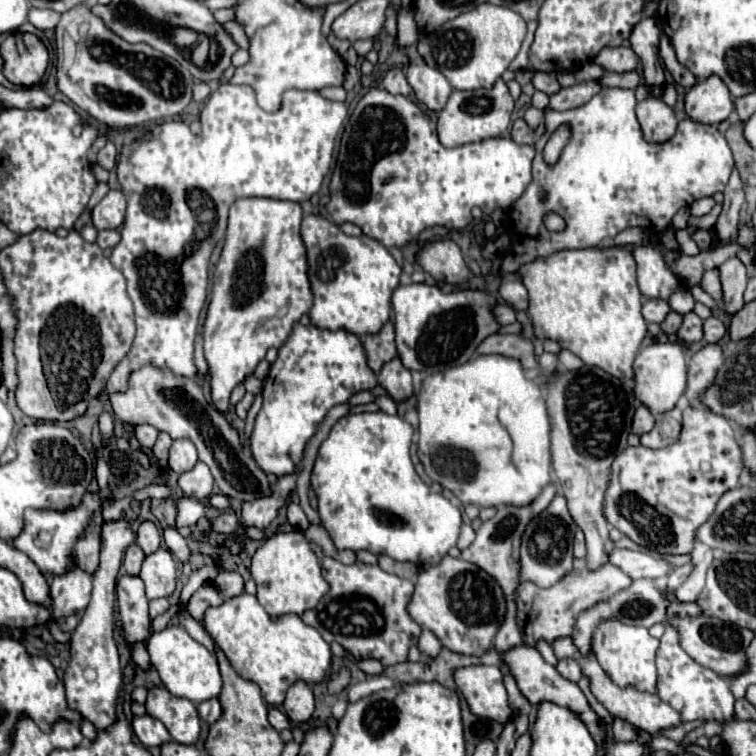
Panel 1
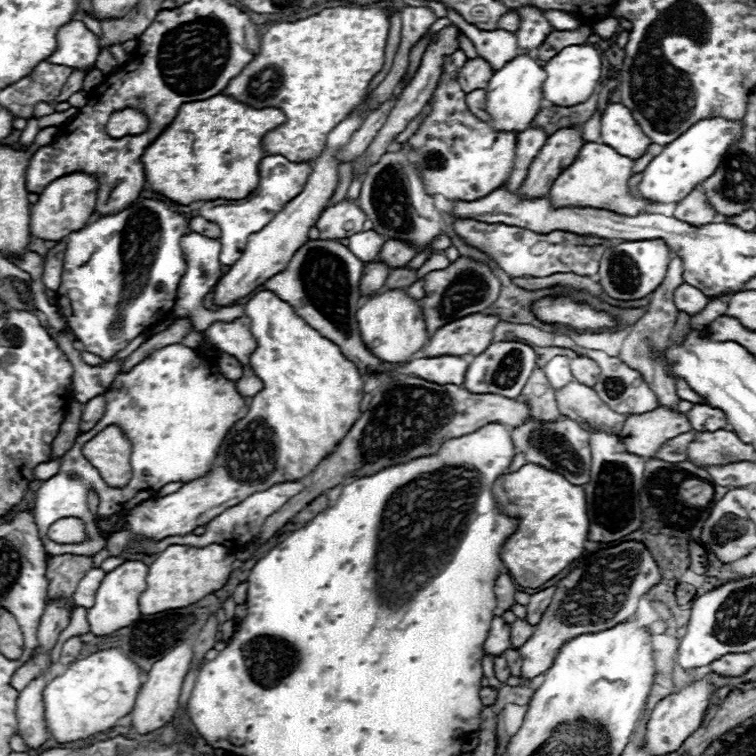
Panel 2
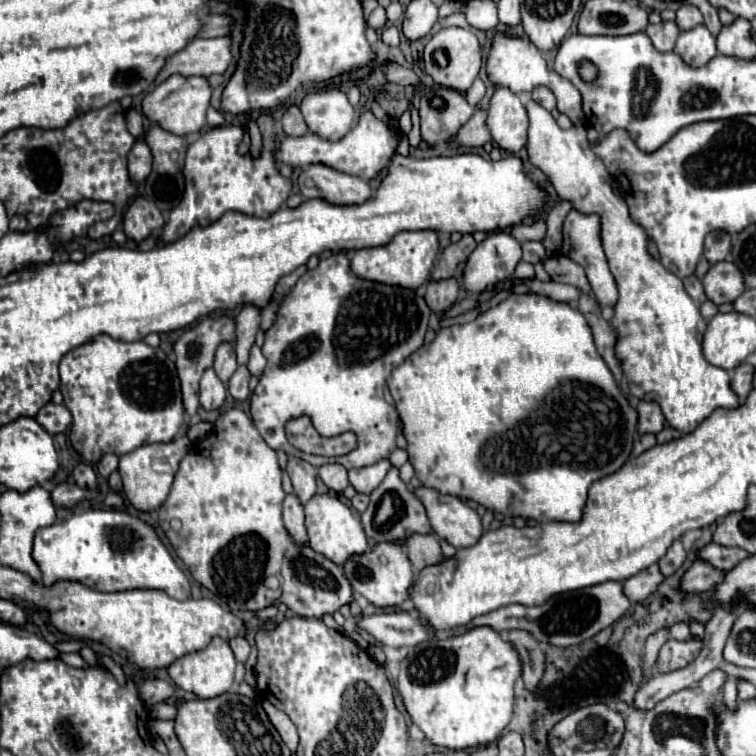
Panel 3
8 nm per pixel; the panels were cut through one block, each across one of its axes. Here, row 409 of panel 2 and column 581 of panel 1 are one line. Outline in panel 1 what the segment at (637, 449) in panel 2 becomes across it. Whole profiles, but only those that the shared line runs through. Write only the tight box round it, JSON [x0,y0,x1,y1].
[552,638,682,736]

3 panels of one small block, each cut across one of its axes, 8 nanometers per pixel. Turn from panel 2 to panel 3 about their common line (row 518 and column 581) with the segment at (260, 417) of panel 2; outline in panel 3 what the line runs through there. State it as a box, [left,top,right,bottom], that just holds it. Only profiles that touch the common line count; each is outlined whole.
[526,100,740,434]

